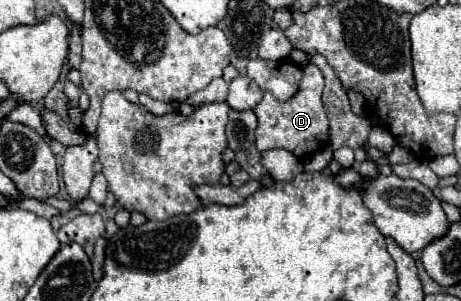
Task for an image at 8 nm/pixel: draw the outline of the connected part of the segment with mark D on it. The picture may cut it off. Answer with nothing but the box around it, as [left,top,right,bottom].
[253,65,329,159]

